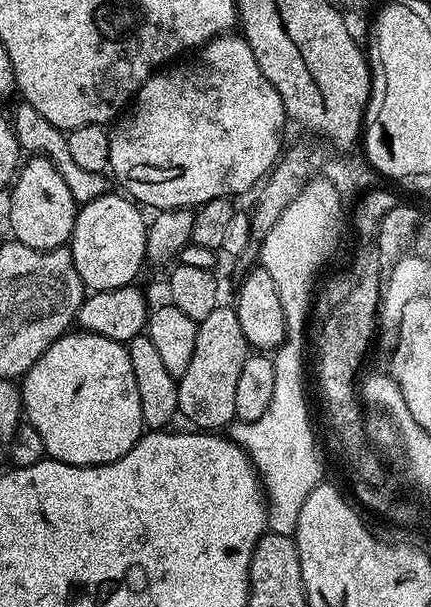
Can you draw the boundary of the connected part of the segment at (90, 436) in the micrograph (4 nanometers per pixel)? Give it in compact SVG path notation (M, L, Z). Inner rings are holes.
M70 330L60 336L25 371L19 384L24 419L43 438L45 456L64 464L92 468L95 464L110 464L127 454L143 435L139 390L135 387L135 374L131 371L131 358L126 345L94 332Z

